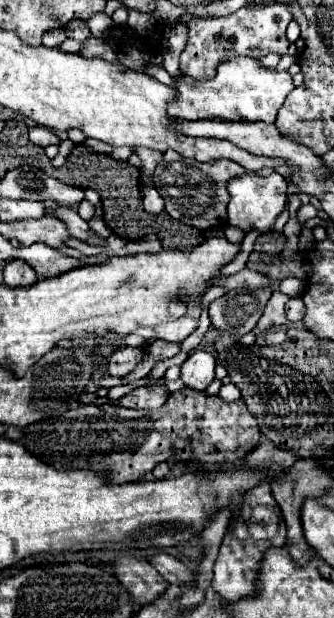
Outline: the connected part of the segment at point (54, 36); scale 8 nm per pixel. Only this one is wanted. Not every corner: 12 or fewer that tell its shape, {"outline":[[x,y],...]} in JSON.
{"outline":[[64,29],[44,33],[42,45],[58,47],[66,39]]}

